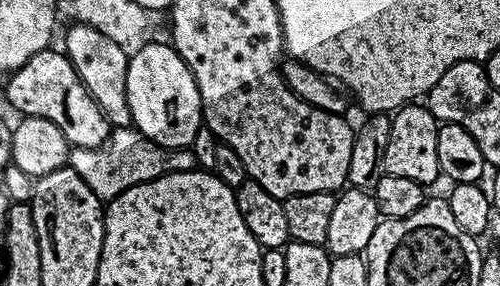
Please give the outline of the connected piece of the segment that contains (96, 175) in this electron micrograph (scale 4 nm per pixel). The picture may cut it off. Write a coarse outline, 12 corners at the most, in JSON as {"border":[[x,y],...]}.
{"border":[[133,126],[67,163],[108,200],[140,182],[198,169],[189,148],[168,150]]}

